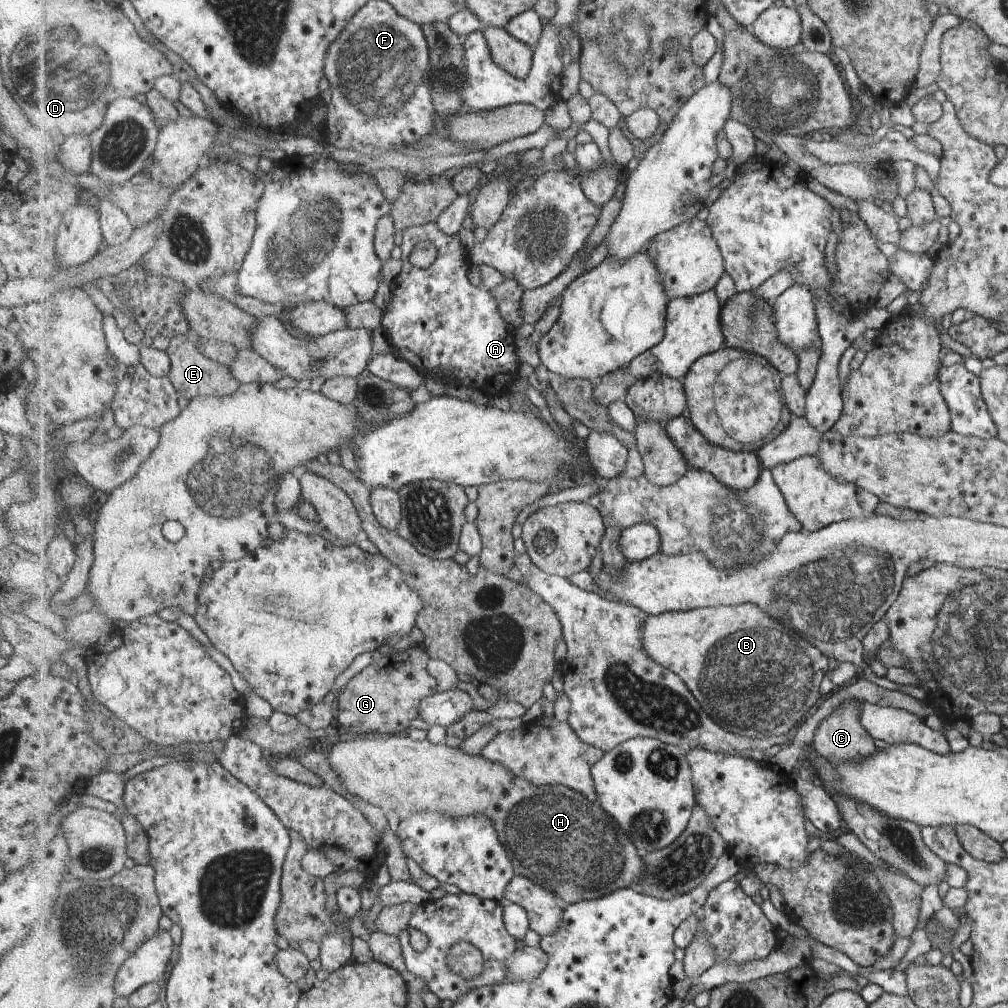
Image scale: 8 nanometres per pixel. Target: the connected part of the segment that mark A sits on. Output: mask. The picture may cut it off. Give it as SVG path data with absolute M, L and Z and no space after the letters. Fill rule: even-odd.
M428 223L427 225L413 226L410 227L409 230L405 230L401 249L402 271L395 278L395 286L397 286L397 288L393 290L393 298L384 311L384 316L382 318L382 328L386 332L385 337L387 341L391 342L389 345L392 353L397 357L409 362L417 371L421 372L421 374L424 374L425 376L440 377L445 383L449 383L451 385L463 386L472 390L477 389L483 394L486 394L488 397L508 394L508 392L513 390L513 387L519 379L519 376L521 376L521 361L518 356L516 338L511 326L509 326L504 320L504 316L500 314L500 307L497 306L497 300L495 299L495 296L491 294L491 291L484 287L481 288L481 286L477 287L475 284L471 284L471 280L469 280L469 268L471 268L470 256L469 252L465 250L463 244L460 242L460 238L455 235L445 234L445 232L439 228L437 223ZM426 240L433 243L438 255L433 264L431 264L426 270L421 270L421 268L416 268L413 266L413 264L411 264L411 252L413 252L413 248L417 246L417 242Z

